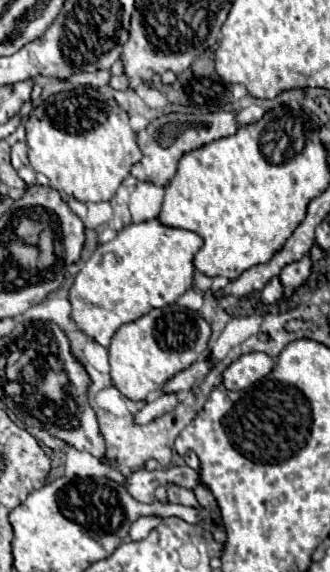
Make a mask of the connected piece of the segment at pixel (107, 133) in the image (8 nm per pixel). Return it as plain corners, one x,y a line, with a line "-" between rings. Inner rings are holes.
54,81
54,87
62,89
34,107
26,121
30,165
34,167
34,171
48,177
52,189
64,191
66,195
72,195
82,203
108,201
116,193
120,183
130,175
130,167
142,159
142,151
136,145
136,133
128,123
128,113
118,107
110,93
102,93
94,87
72,85
68,81

